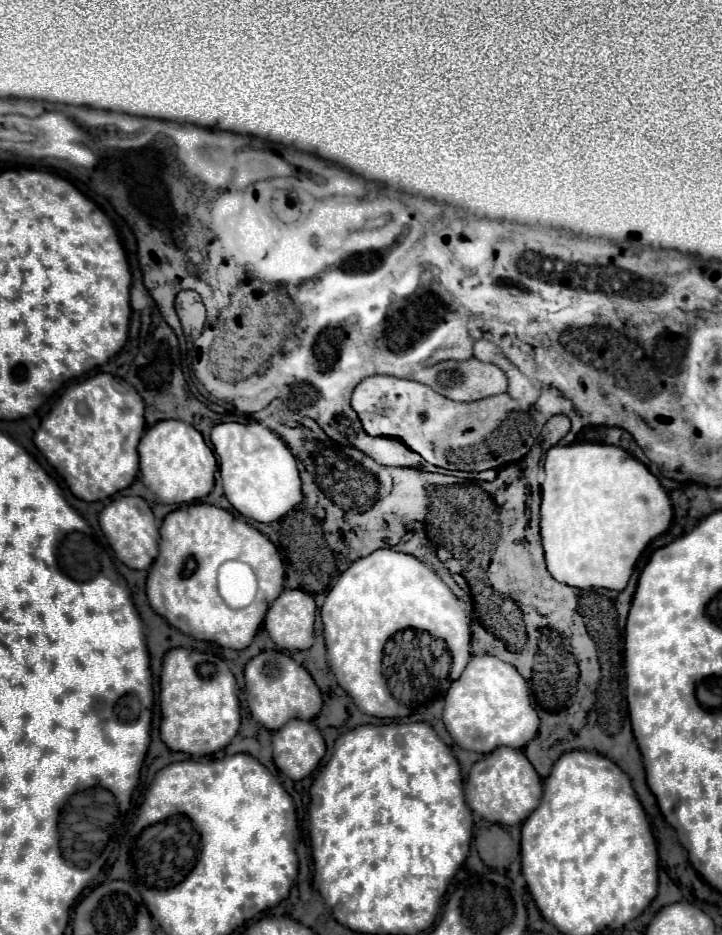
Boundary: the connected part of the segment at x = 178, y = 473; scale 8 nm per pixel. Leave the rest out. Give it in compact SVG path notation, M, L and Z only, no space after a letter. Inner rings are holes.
M162 420L146 430L138 446L140 480L164 504L194 502L210 494L218 463L202 434L182 420Z

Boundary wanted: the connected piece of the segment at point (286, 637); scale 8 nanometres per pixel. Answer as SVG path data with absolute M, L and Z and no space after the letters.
M286 588L268 608L264 628L284 650L308 650L314 642L316 604L302 590Z

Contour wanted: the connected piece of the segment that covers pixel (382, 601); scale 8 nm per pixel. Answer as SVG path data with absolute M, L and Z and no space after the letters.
M378 550L378 552L372 552L370 556L362 558L362 560L356 560L346 572L342 572L342 576L338 578L338 582L334 584L334 588L328 592L326 596L326 602L320 610L322 614L322 624L324 624L324 640L326 640L326 654L328 654L328 664L338 680L338 684L346 690L346 694L354 700L356 708L362 710L364 714L368 716L376 716L376 718L404 718L408 714L412 714L414 710L418 710L420 706L426 706L430 702L434 702L438 698L438 684L440 684L440 674L436 672L438 670L438 658L442 658L442 654L446 654L446 650L450 648L452 652L452 670L450 670L450 680L458 680L458 676L462 674L462 670L466 668L466 664L470 662L470 618L466 616L466 612L462 610L458 598L452 594L452 590L438 578L438 574L428 568L426 564L422 564L420 560L416 560L414 556L410 554L404 554L404 552L396 552L396 550Z

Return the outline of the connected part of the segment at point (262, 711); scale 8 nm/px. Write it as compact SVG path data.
M270 650L254 656L244 668L244 678L250 714L258 724L268 730L278 730L282 728L282 724L286 724L286 720L292 718L312 720L322 708L322 694L312 676L298 662L282 652Z

